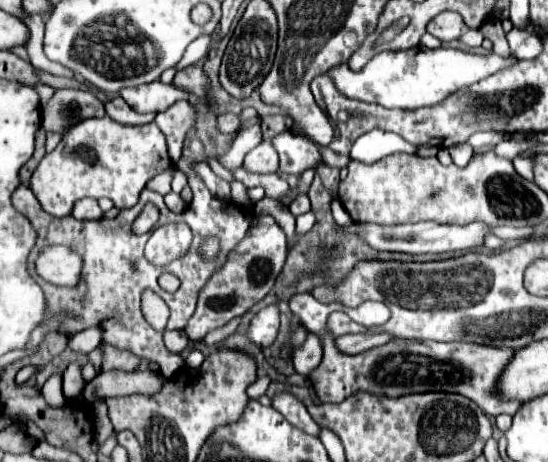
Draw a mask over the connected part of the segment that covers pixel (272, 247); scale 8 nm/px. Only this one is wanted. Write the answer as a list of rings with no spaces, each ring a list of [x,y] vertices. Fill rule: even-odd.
[[[253,216],[253,224],[249,226],[245,238],[237,244],[233,254],[229,254],[221,270],[217,270],[201,288],[195,314],[185,326],[189,340],[203,340],[209,330],[223,326],[231,318],[243,316],[253,304],[263,300],[273,288],[273,282],[285,264],[287,250],[287,238],[277,222],[271,216]]]

